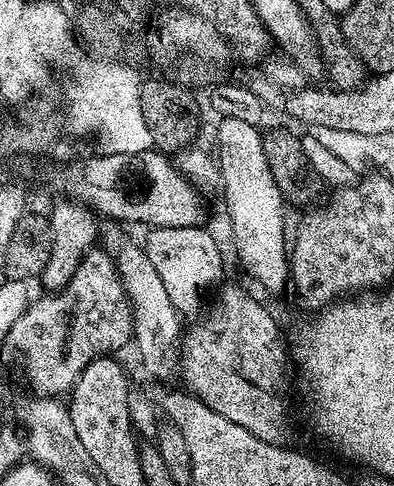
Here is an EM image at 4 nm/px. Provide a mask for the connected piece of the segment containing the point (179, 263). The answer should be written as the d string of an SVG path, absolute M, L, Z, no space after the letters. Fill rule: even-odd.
M201 225L191 227L153 227L143 240L143 248L155 266L171 303L182 318L189 319L201 309L201 289L209 289L221 277L221 249Z

